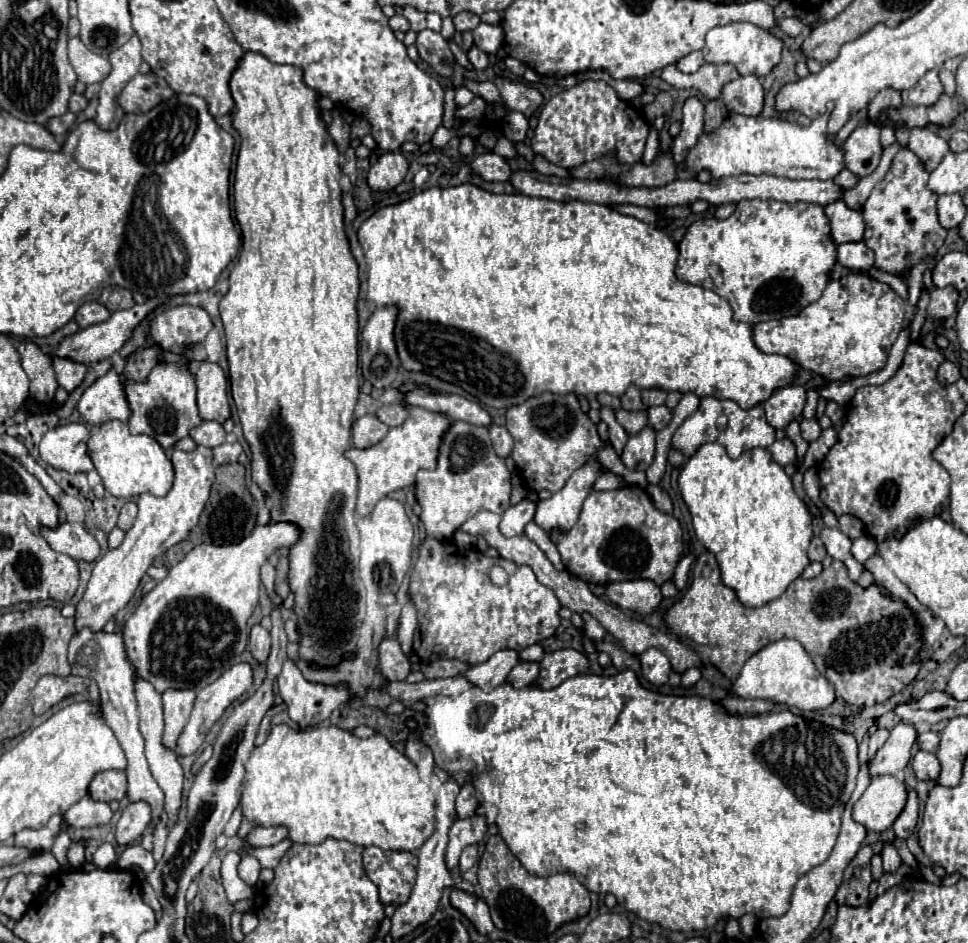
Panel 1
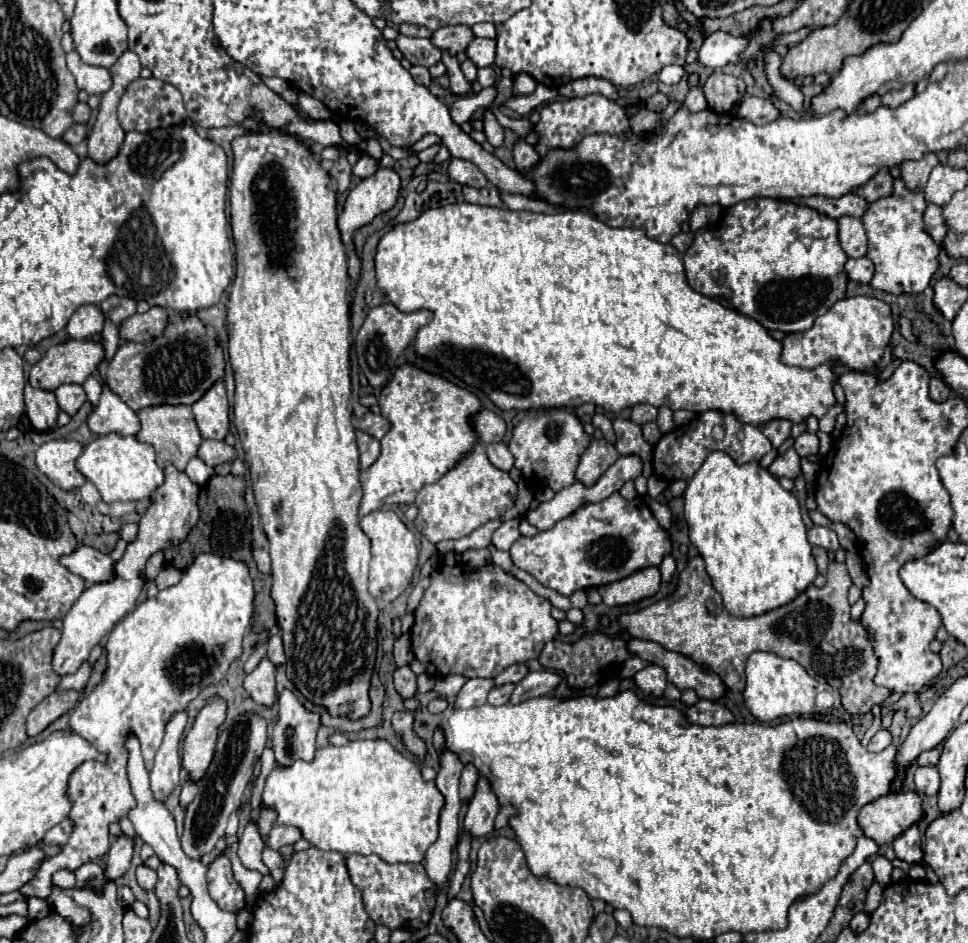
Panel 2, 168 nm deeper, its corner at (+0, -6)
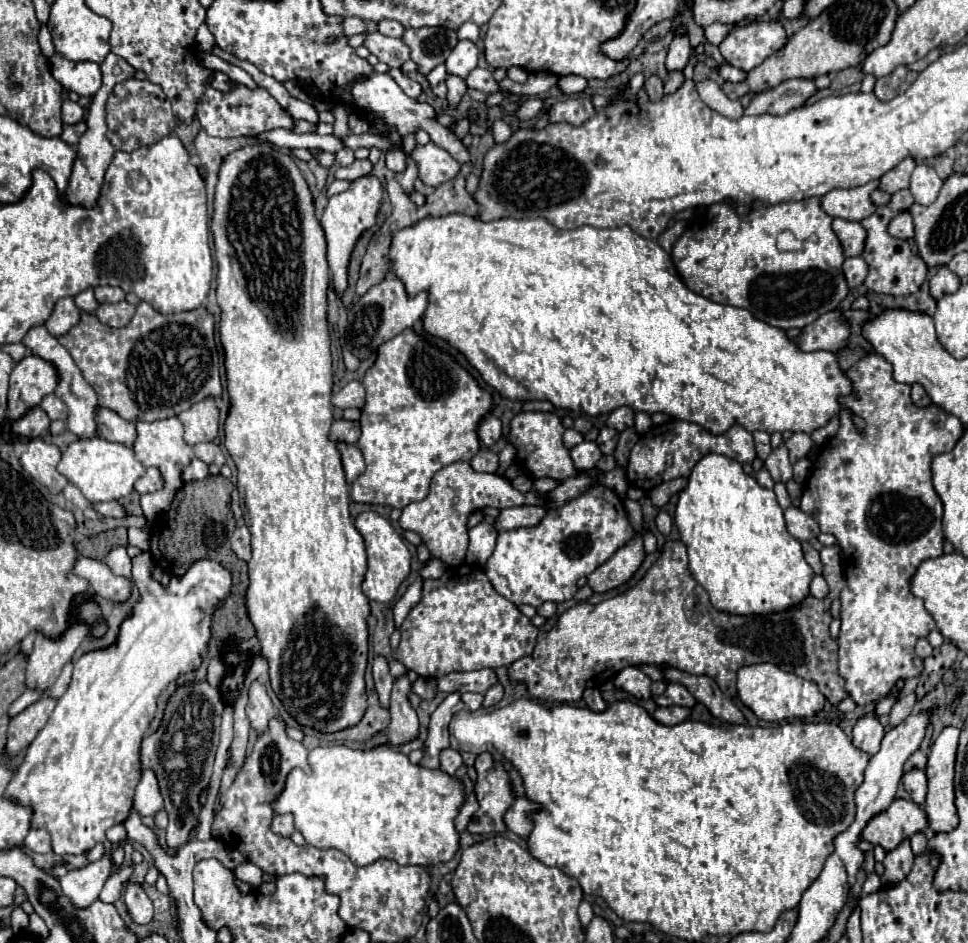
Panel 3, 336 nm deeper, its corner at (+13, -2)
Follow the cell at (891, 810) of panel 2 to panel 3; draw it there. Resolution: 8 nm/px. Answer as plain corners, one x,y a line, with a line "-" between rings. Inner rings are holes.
893,800
885,812
869,820
863,830
863,840
891,852
903,840
923,832
927,826
927,814
919,804
911,800

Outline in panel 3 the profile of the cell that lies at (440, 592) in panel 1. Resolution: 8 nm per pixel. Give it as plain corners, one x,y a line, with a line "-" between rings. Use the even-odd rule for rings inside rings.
461,566
457,572
455,568
449,568
447,576
449,582
425,580
421,602
409,612
401,626
401,642
397,652
393,654
395,660
399,660
407,670
413,670
423,678
441,678
443,674
451,672
467,672
481,668
495,670
499,666
509,666
515,660
529,656
533,652
539,628
535,628
531,620
523,616
513,602
495,592
495,588
491,586
481,568

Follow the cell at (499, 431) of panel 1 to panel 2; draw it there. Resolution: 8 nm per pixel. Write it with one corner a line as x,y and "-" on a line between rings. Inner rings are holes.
504,442
488,444
488,446
486,446
486,454
488,454
488,460
490,460
496,468
500,468
500,470
504,470
504,472
508,472
508,470
514,466
514,456
510,454
510,450
508,450
508,446
506,446

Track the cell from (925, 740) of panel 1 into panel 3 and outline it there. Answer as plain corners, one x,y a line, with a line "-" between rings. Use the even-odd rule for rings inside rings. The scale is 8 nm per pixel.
917,750
917,752
915,752
915,754
911,754
911,756
909,756
909,760
905,762
905,770
925,768
925,764
927,764
927,756
925,756
921,750

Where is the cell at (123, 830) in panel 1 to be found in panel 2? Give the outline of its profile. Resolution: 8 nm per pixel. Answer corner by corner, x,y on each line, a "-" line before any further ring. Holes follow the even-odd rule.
122,834
114,840
114,844
108,850
108,868
104,872
106,880
116,880
118,876
122,876
128,870
132,852
134,852
134,838

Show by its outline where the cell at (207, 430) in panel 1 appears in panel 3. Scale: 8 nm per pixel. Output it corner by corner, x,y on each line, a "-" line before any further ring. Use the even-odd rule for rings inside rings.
213,442
197,444
193,450
195,450
195,456
197,456
199,460
207,462
207,464
217,464
219,468
225,464
225,456
223,456
223,452
221,452
219,446
213,444

